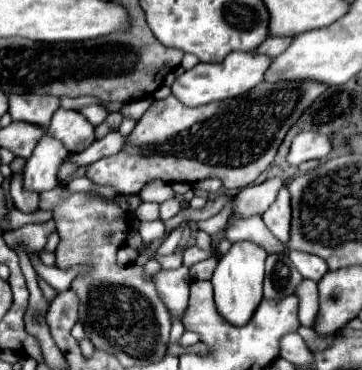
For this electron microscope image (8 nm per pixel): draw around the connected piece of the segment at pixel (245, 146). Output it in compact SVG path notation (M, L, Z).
M263 81L261 85L251 89L251 93L235 97L235 101L217 101L203 107L185 107L175 95L169 95L165 99L153 101L129 135L125 149L117 155L91 163L87 169L87 177L97 185L115 187L121 195L135 195L143 189L145 183L153 179L161 179L165 183L197 183L207 177L217 177L227 189L243 189L251 185L273 163L275 153L287 131L325 89L327 85L319 81Z

